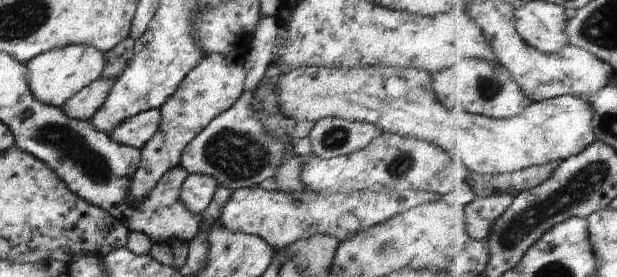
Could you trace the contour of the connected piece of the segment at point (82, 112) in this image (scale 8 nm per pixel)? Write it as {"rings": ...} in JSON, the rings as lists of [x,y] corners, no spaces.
{"rings":[[[106,77],[96,79],[78,91],[74,97],[70,97],[70,101],[66,101],[66,105],[61,110],[72,119],[90,121],[104,105],[114,82],[114,79],[106,79]]]}

